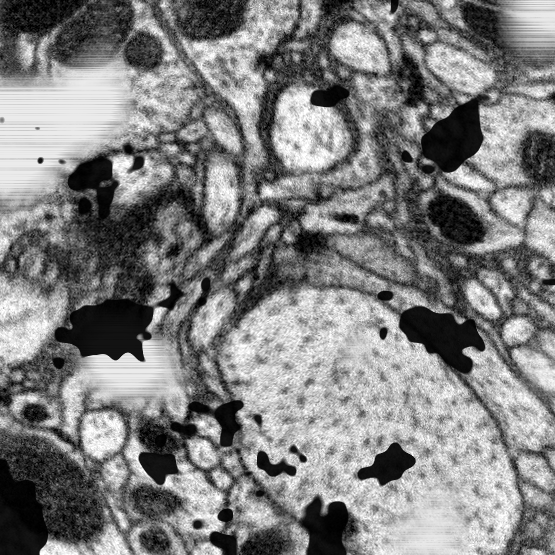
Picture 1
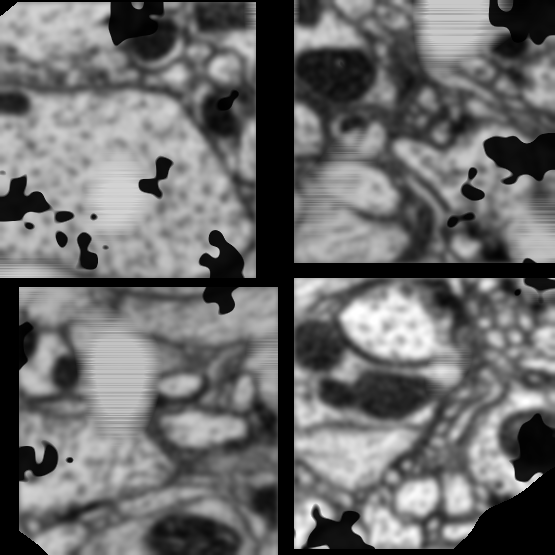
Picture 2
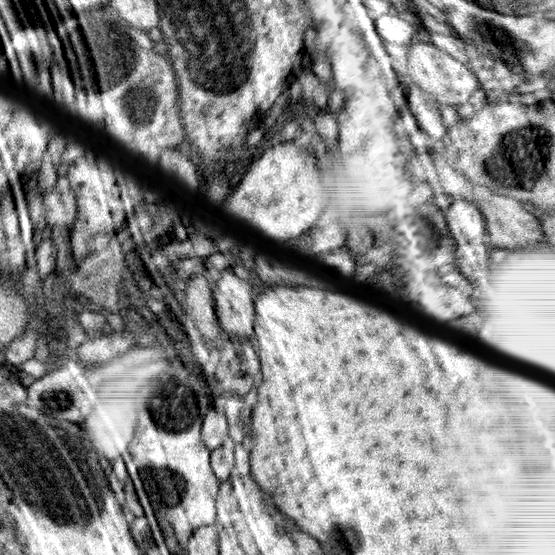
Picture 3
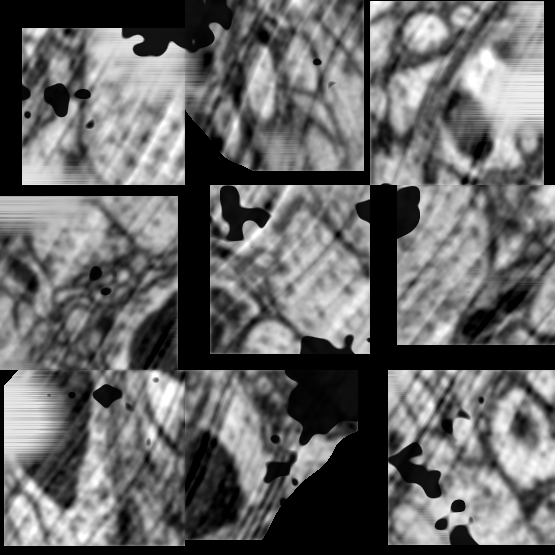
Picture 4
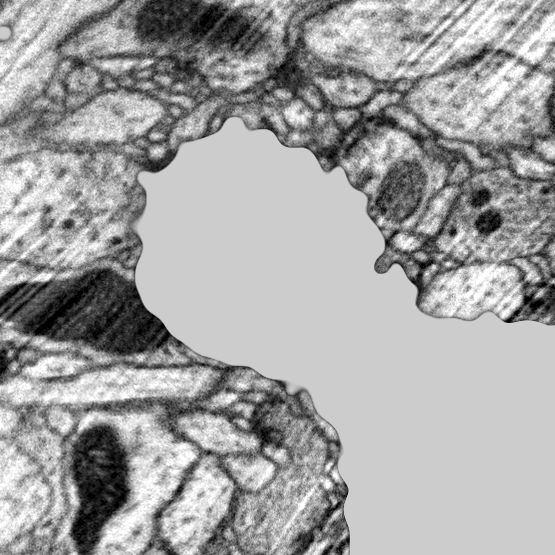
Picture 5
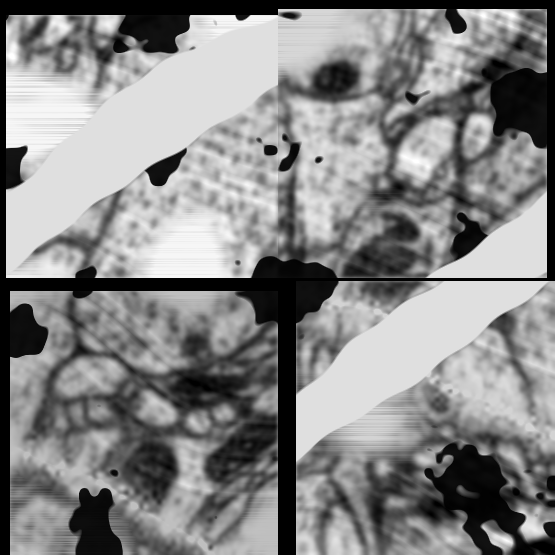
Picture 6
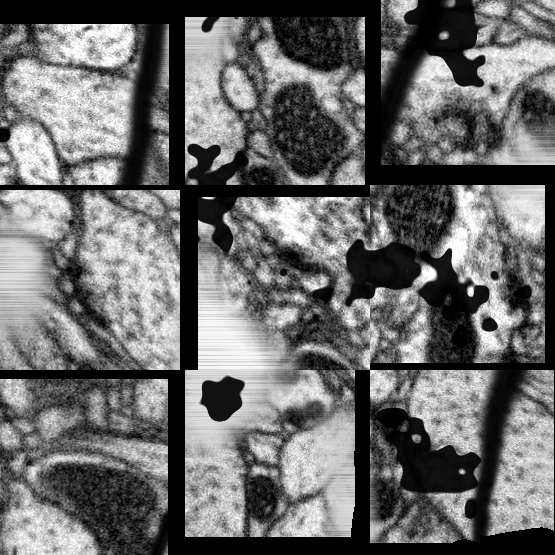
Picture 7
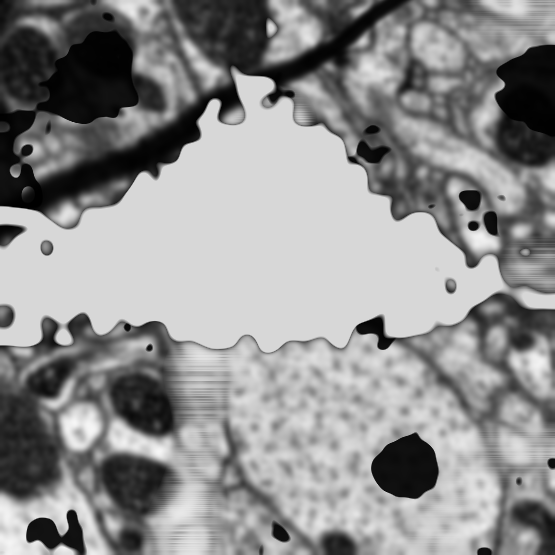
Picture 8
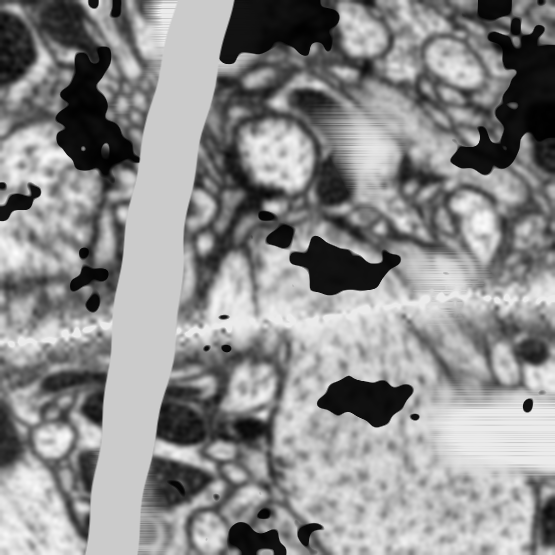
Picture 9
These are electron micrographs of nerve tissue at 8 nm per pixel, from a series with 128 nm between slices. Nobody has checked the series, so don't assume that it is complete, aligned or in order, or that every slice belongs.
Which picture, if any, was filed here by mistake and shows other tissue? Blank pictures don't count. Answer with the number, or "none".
5

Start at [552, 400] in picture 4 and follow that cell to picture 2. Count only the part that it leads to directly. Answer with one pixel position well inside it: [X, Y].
[184, 386]

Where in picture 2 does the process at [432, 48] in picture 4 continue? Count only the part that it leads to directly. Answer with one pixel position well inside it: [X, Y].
[303, 134]

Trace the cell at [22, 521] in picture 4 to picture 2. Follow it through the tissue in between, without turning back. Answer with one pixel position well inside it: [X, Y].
[49, 547]

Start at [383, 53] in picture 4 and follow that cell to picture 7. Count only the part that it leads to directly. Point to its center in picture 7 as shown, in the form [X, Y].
[38, 163]

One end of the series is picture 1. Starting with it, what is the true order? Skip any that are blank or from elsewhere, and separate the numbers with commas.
1, 3, 8, 9, 2, 7, 6, 4

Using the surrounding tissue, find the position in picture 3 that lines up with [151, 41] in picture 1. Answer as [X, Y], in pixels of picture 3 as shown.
[156, 84]

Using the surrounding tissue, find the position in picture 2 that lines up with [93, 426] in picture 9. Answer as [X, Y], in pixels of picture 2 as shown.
[332, 46]

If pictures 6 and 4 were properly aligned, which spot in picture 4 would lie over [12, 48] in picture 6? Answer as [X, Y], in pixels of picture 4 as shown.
[157, 454]

